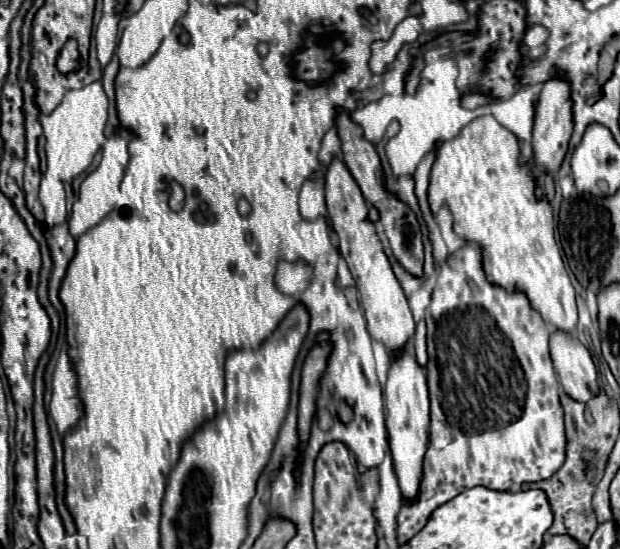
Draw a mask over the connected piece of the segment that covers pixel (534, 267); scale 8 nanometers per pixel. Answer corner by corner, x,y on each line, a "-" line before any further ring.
490,114
478,116
462,128
462,132
440,144
428,186
428,204
432,214
438,214
440,206
446,204
454,224
452,230
466,242
474,242
482,250
482,268
486,280
506,292
524,292
530,306
542,314
546,322
552,322
564,332
572,332
578,322
574,286
564,270
564,262
554,237
552,206
546,198
536,198
536,180
530,174
528,164
520,160
520,142
514,132
502,128

